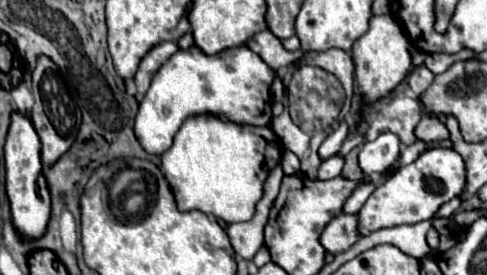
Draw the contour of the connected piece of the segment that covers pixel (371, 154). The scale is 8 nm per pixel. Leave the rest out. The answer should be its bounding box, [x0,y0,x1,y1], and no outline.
[360,132,400,174]

